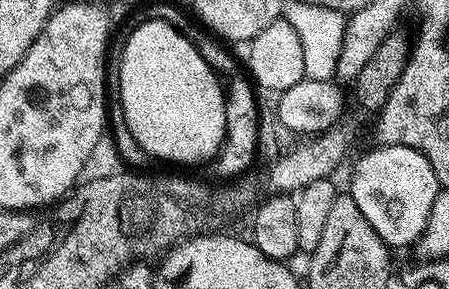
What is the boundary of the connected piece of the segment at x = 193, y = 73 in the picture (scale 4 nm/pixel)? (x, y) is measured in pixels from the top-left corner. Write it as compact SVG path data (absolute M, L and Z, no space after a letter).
M148 19L144 23L138 23L134 26L133 31L127 37L125 47L119 53L116 60L119 71L119 97L123 105L123 117L127 117L127 126L131 129L131 134L135 137L135 141L139 141L139 145L144 149L146 156L157 159L166 159L169 163L201 163L208 164L209 160L217 156L217 151L223 145L225 140L225 126L227 125L227 113L225 112L225 93L226 88L221 87L218 72L209 67L207 61L200 55L196 42L192 38L188 39L181 27L176 23L169 23L163 19Z

